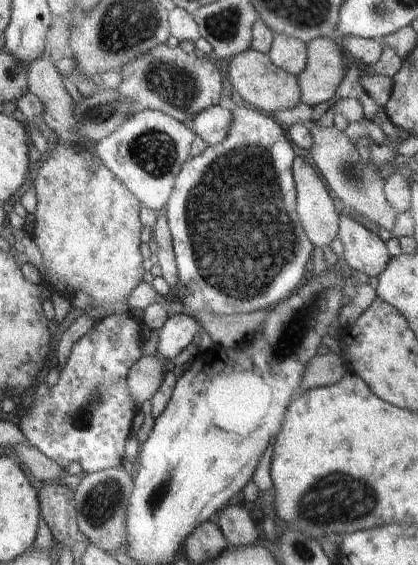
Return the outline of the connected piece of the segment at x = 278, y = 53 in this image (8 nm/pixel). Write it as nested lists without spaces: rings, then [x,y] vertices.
[[[274,33],[268,55],[277,66],[289,74],[299,76],[308,68],[308,43],[288,34]]]

